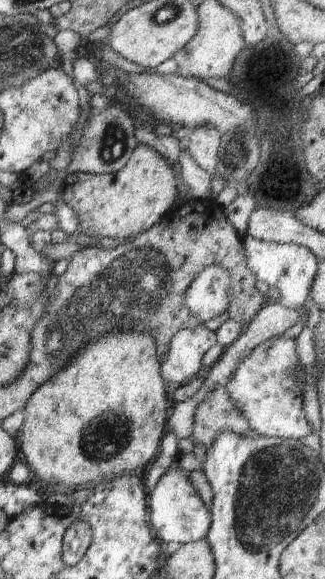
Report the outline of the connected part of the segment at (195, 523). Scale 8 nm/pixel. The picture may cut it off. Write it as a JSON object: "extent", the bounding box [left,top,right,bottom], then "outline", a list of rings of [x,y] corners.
{"extent":[149,461,211,543],"outline":[[[176,461],[169,470],[157,481],[155,489],[149,495],[149,519],[157,532],[158,540],[165,543],[195,543],[205,540],[211,529],[211,511],[202,503],[195,493],[187,473],[179,467]]]}

